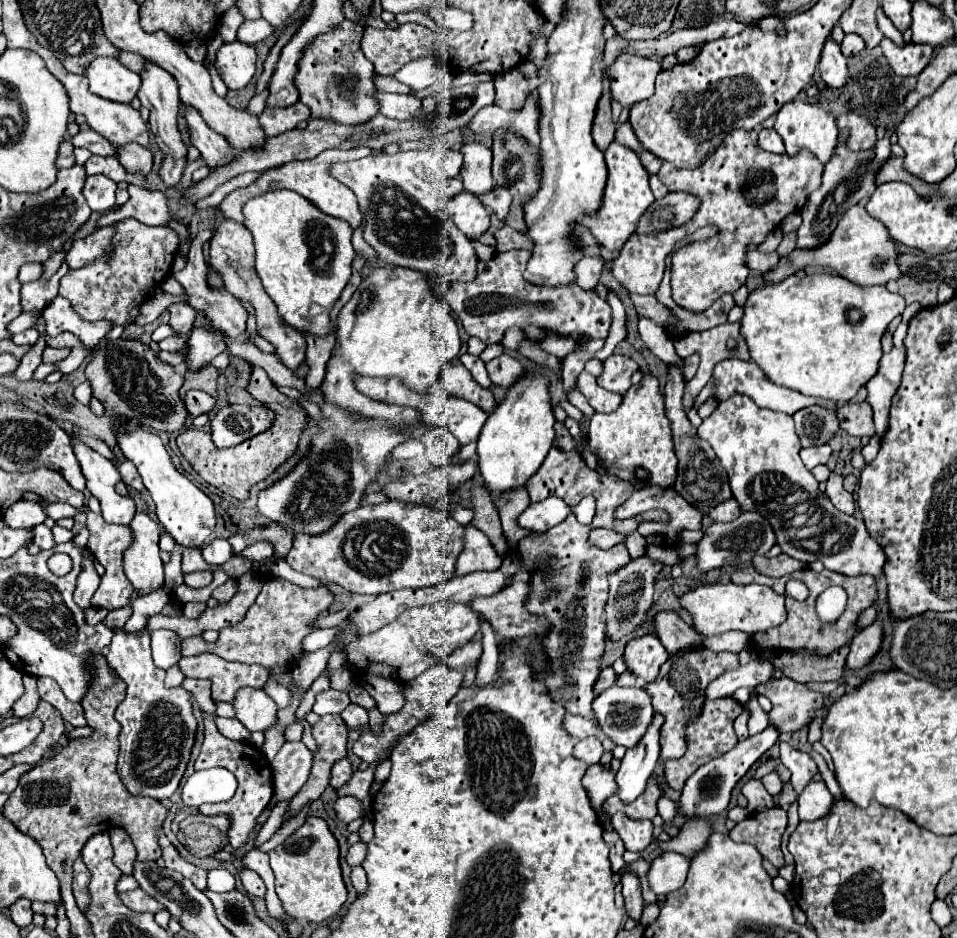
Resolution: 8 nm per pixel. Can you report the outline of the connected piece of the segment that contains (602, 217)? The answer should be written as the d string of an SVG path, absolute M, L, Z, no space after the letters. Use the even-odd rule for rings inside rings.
M614 141L604 155L608 165L608 185L604 191L604 205L600 207L600 213L584 217L584 225L590 229L590 233L598 239L602 247L606 247L608 251L620 251L628 237L636 231L636 225L644 211L654 203L654 195L648 185L650 175L642 167L638 155L632 149L626 149Z

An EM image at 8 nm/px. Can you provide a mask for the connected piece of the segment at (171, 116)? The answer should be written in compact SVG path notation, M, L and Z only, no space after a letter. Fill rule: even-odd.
M146 61L146 67L140 73L140 77L142 77L142 87L138 91L138 99L142 101L142 105L146 109L150 109L150 119L148 119L150 133L154 135L156 147L162 151L162 165L160 165L158 175L166 187L176 187L182 179L182 173L186 167L186 155L188 155L188 149L182 143L180 131L176 127L176 119L178 119L178 111L180 111L178 85L176 85L176 79L172 79L172 75L168 71L152 65L150 61Z

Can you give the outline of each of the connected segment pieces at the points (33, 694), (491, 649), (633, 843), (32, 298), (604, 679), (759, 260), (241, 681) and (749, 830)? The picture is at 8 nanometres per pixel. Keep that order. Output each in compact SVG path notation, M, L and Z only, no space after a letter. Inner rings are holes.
M28 673L24 675L24 695L14 703L14 715L20 719L30 717L40 703L40 695L36 691L36 679L38 677L32 677Z
M482 621L482 643L484 643L484 653L482 653L482 663L478 665L478 673L476 673L476 687L486 687L494 681L496 671L498 671L498 647L496 647L496 639L494 639L494 631L492 627Z
M624 813L612 817L612 827L624 841L626 851L640 853L652 843L652 821L632 821Z
M62 263L62 267L56 271L56 275L52 279L38 279L38 281L22 285L22 291L20 291L22 311L44 309L58 295L58 281L66 271L68 271L68 265Z
M604 667L602 673L600 673L600 677L598 677L598 681L596 681L596 693L602 693L604 689L612 687L614 681L616 681L614 669L612 669L612 667Z
M748 247L748 267L758 275L764 275L770 269L774 269L778 265L778 261L780 261L780 255L776 251L762 253L762 251L756 251L756 249Z
M214 653L182 657L178 661L178 665L186 677L210 679L214 699L226 701L226 703L234 701L238 689L242 689L242 687L264 689L264 685L268 681L268 671L262 665L230 663Z
M772 807L764 813L752 813L748 819L736 823L736 827L730 831L730 837L734 841L754 845L764 859L768 859L776 867L782 867L784 855L780 851L780 841L786 823L786 811L782 807Z

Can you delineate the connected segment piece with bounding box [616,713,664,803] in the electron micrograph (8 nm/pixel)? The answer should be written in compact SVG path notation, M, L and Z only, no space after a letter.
M660 713L654 715L652 725L648 727L648 733L644 735L644 741L640 741L640 749L626 751L626 757L620 763L620 769L616 773L616 783L618 783L618 797L622 803L632 803L638 799L644 789L646 781L654 771L654 765L660 755L660 727L664 719Z

